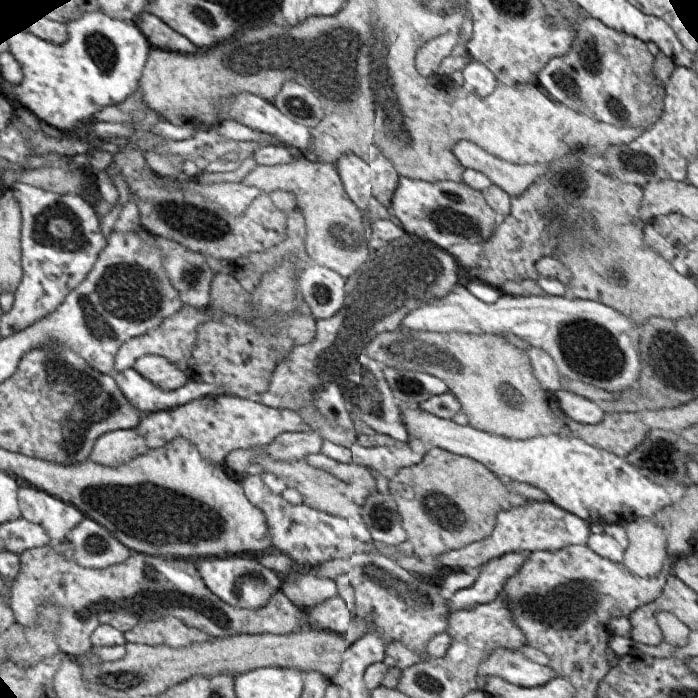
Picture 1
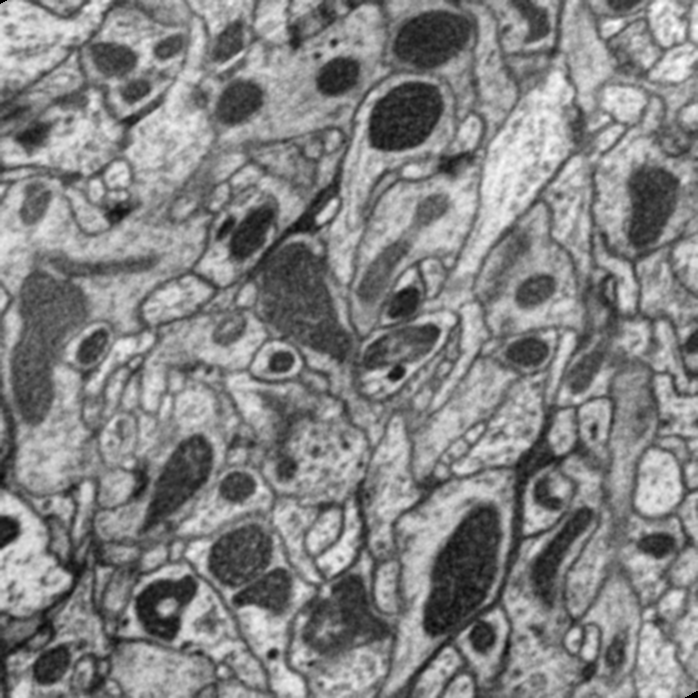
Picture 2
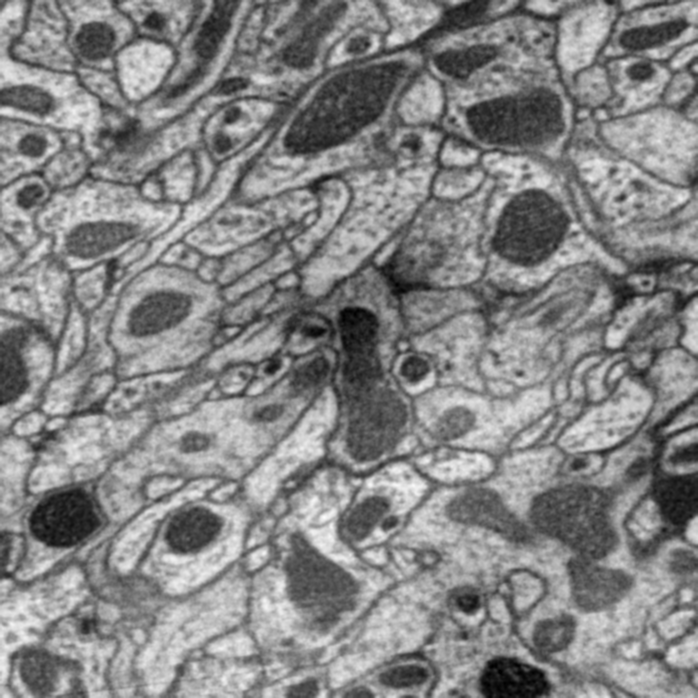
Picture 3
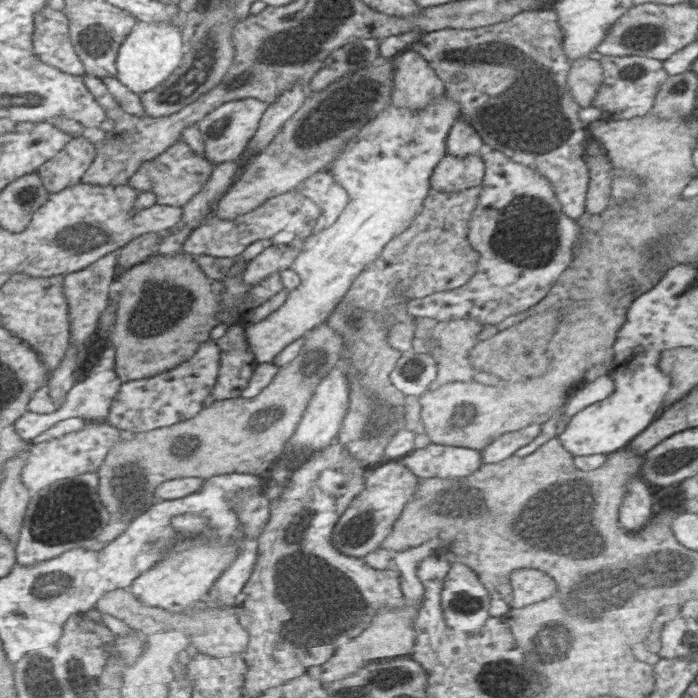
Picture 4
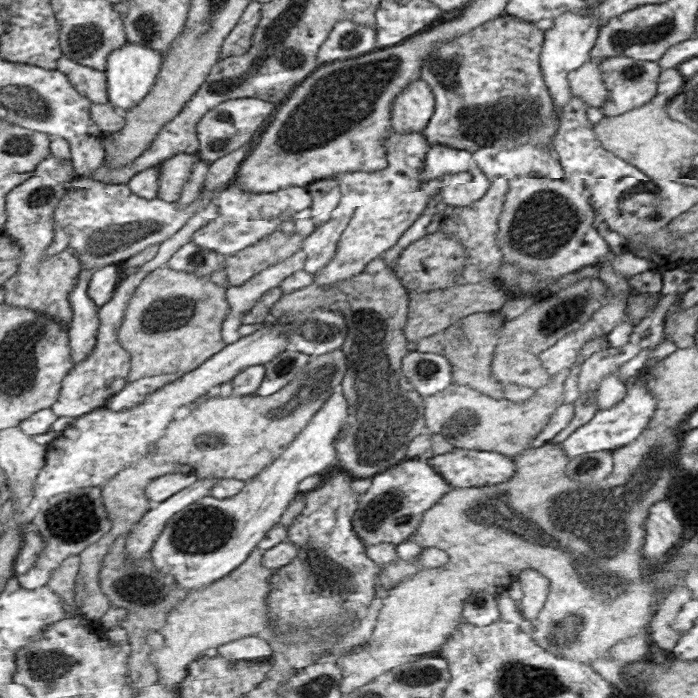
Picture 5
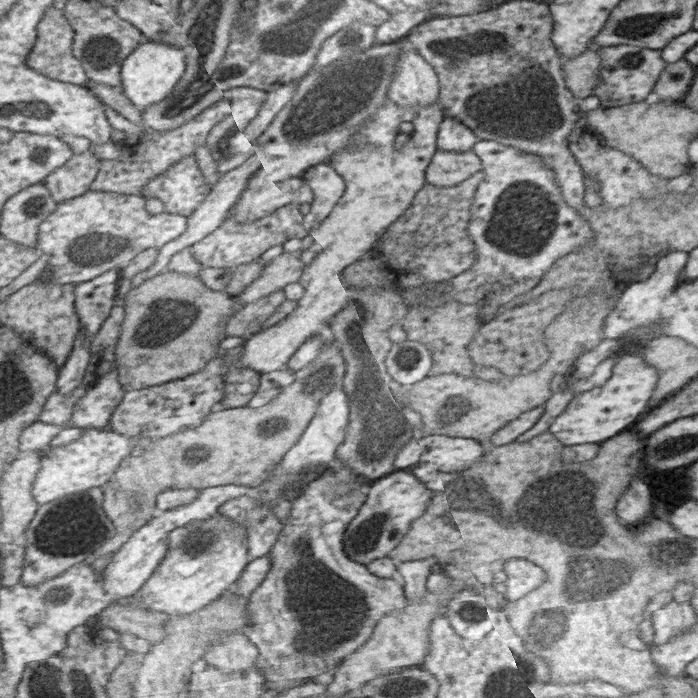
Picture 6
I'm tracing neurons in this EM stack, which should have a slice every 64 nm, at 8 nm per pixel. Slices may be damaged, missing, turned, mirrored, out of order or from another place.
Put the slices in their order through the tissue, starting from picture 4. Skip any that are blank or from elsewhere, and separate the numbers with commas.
4, 6, 3, 5, 1, 2

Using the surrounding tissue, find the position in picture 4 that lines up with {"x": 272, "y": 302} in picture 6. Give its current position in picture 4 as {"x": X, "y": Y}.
{"x": 266, "y": 291}

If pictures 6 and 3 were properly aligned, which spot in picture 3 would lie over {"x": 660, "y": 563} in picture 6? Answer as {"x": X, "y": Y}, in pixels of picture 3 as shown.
{"x": 666, "y": 574}

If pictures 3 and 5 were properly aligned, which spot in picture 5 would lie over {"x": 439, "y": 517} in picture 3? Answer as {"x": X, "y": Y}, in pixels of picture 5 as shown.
{"x": 449, "y": 517}

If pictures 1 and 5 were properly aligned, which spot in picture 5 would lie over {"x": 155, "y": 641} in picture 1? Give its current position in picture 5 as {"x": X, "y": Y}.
{"x": 237, "y": 24}

